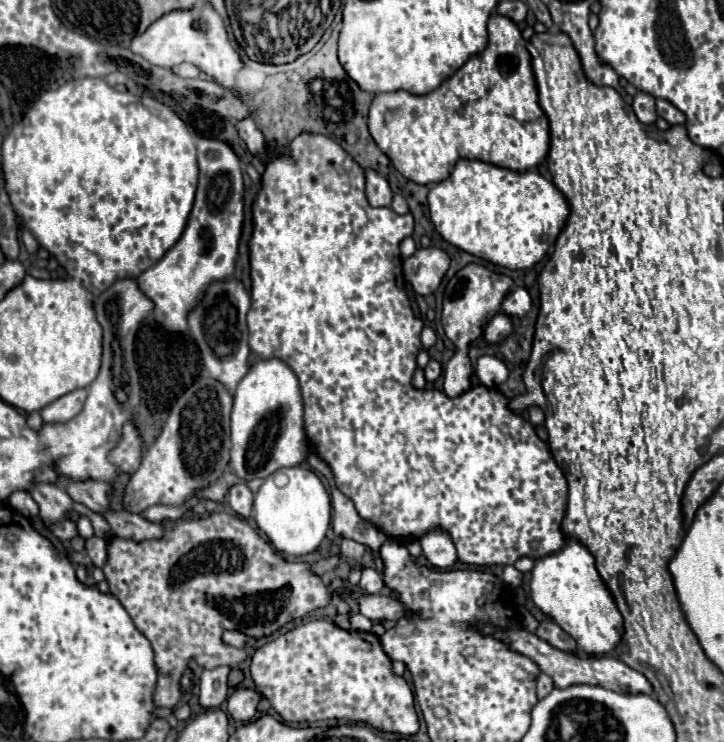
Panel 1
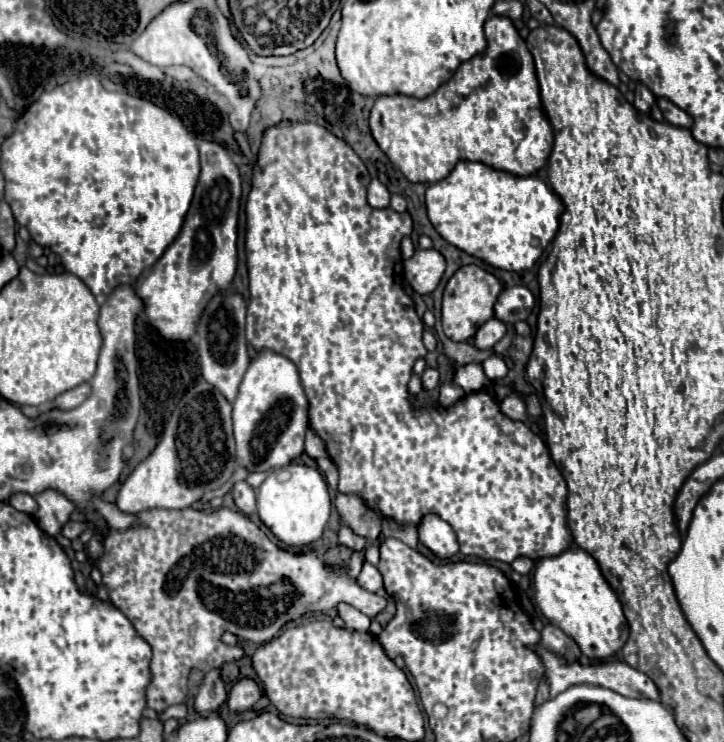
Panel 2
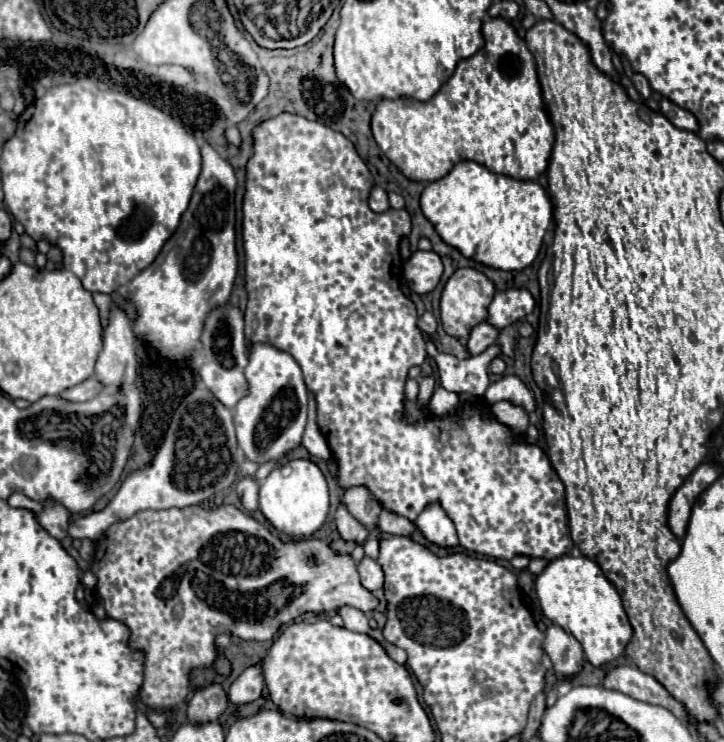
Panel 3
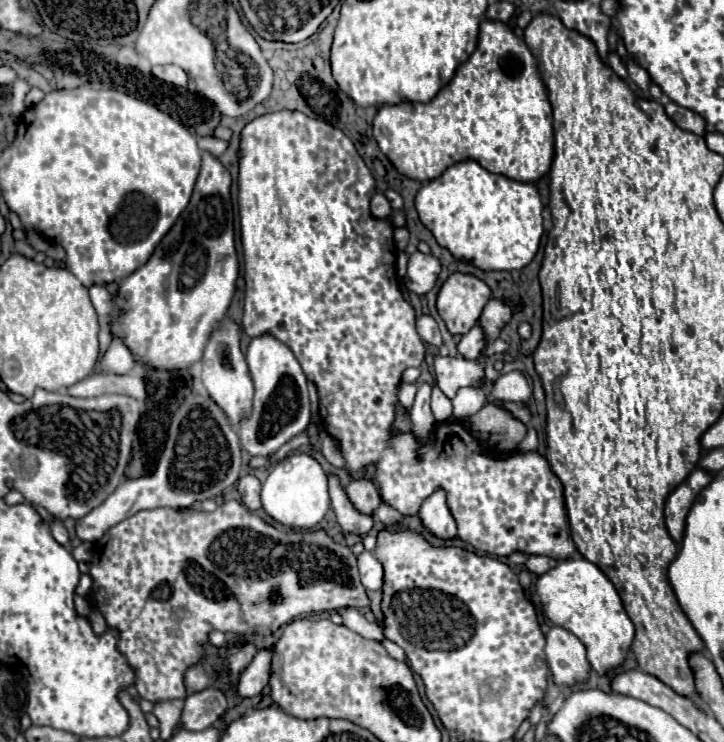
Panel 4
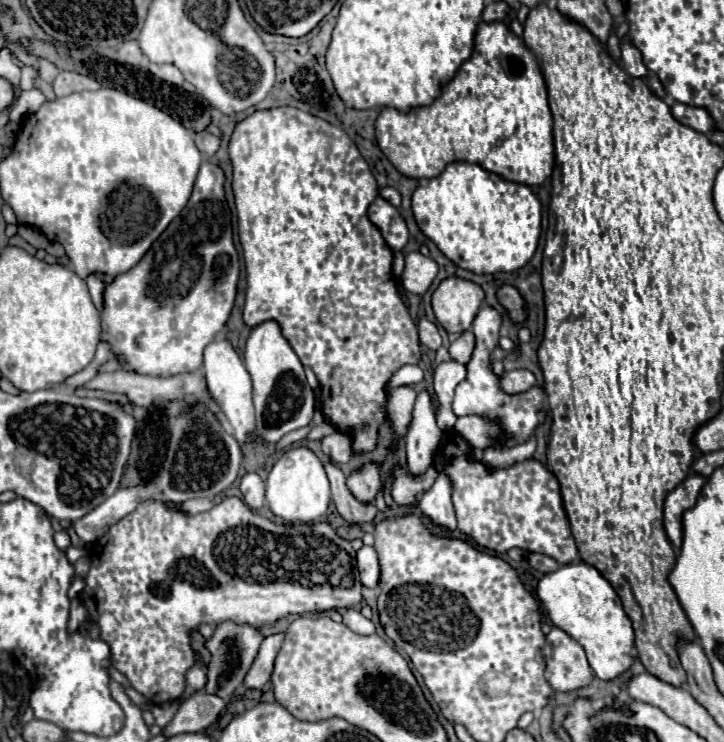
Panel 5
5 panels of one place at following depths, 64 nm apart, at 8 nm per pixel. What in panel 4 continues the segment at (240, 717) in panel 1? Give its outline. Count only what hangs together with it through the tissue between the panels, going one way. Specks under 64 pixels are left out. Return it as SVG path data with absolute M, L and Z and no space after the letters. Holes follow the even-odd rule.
M264 648L254 656L254 660L242 672L242 676L234 688L238 696L248 698L248 696L256 696L262 692L262 688L270 680L270 660L272 660L272 648Z

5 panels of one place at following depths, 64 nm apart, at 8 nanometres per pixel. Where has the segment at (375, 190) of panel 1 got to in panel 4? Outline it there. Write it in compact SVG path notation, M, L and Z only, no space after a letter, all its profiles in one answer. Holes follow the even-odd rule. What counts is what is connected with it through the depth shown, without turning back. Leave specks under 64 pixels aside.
M376 192L372 202L370 202L370 212L374 218L380 218L380 220L386 220L392 216L392 208L390 208L390 202L384 198L382 192Z

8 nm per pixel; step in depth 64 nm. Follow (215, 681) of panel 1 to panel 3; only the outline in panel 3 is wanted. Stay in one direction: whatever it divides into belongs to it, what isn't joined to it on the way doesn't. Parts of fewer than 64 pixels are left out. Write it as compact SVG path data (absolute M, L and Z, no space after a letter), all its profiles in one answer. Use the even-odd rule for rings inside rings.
M210 684L194 692L194 696L188 702L186 718L192 724L216 722L218 716L226 710L226 706L228 706L228 696L224 688L220 684Z

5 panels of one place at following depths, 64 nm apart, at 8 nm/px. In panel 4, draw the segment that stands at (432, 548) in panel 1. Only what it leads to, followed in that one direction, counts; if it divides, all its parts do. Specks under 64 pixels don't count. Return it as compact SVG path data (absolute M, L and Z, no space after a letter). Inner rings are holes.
M438 488L434 494L430 494L422 502L420 518L434 536L438 536L438 538L454 538L456 536L456 522L446 504L446 492L442 488Z

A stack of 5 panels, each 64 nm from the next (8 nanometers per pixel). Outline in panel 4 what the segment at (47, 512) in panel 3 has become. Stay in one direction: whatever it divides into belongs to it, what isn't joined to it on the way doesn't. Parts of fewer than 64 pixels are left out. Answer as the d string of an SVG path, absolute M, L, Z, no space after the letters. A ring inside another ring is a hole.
M56 518L50 526L52 526L52 536L54 536L54 540L56 540L58 544L66 546L66 544L68 544L68 532L66 532L66 528L62 526L62 520Z

